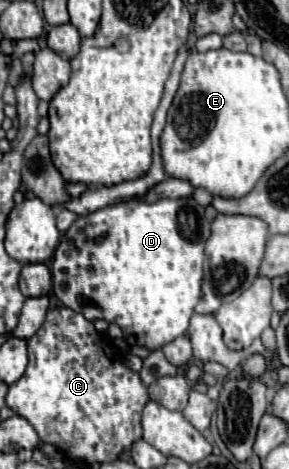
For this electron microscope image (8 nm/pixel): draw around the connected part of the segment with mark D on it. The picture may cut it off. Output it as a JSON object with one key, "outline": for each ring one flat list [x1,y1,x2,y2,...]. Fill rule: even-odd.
{"outline":[[163,198,157,200,153,204,145,204,139,200,125,200,125,202,117,202,111,204,103,210,97,210,95,214,87,214,87,216,79,216,71,228,61,236,59,246,55,248,53,260,51,260,51,274,53,274,53,292,55,296,71,310,81,312,87,320,105,320,105,322,115,322,121,330,123,330,123,338,127,344,137,344,143,346,147,350,157,350,163,348,165,344,169,344,171,340,175,340,177,336,185,334,189,328,189,318,193,316,193,308,201,298,201,280,203,280,203,248,205,242,209,238,209,220,205,218,205,208,201,204,197,204,193,198]]}

